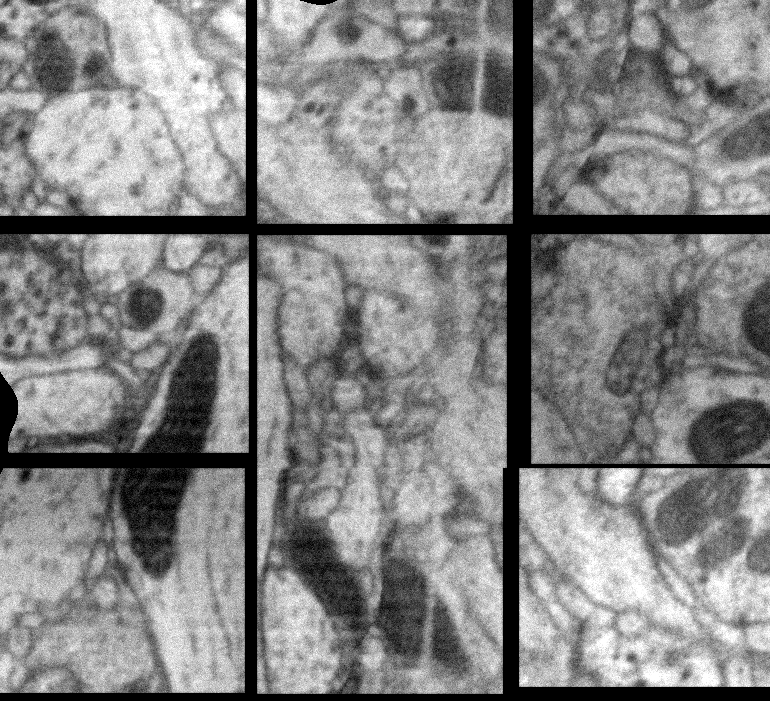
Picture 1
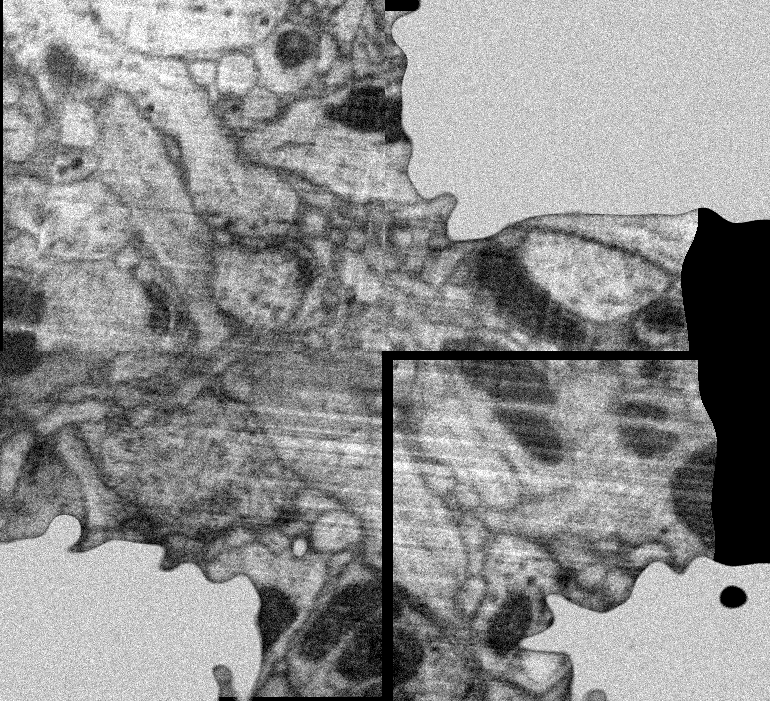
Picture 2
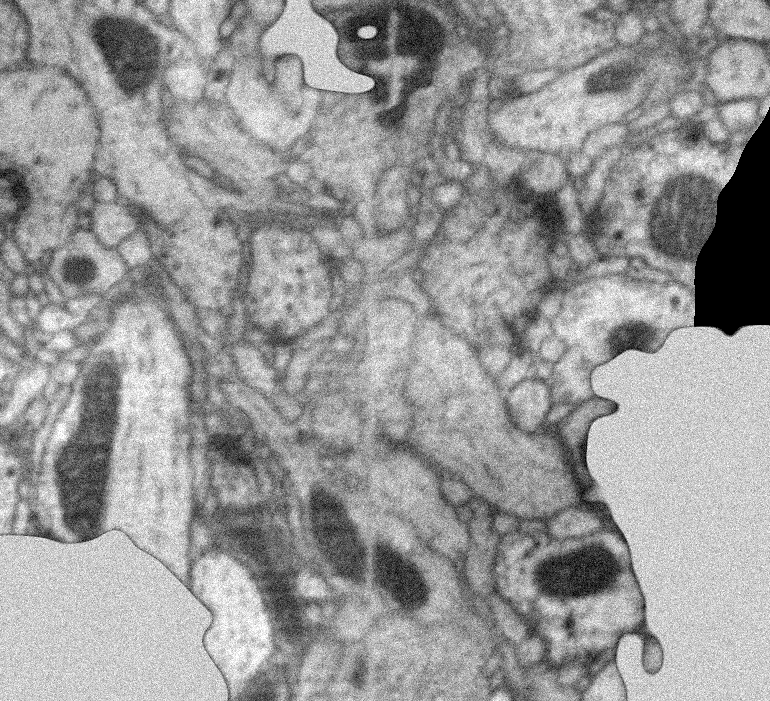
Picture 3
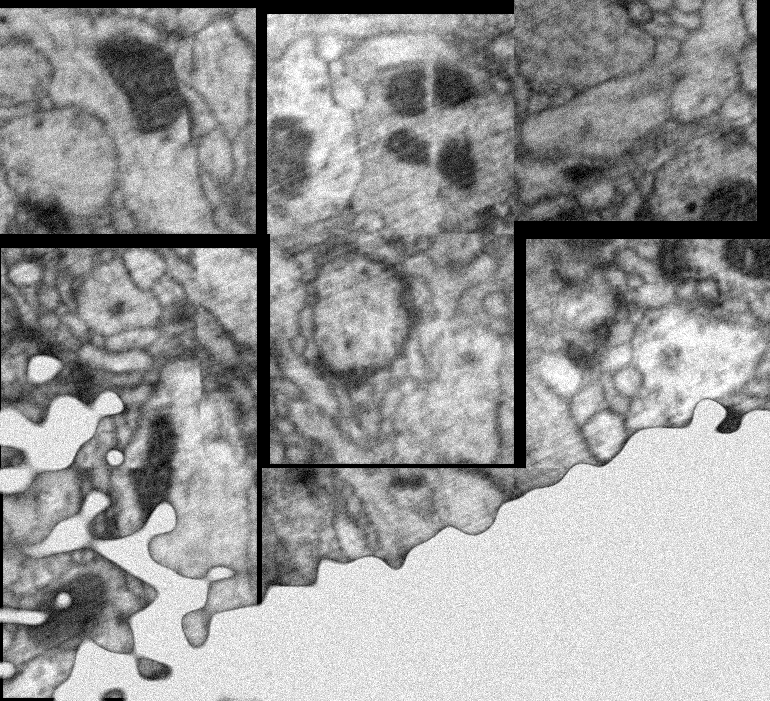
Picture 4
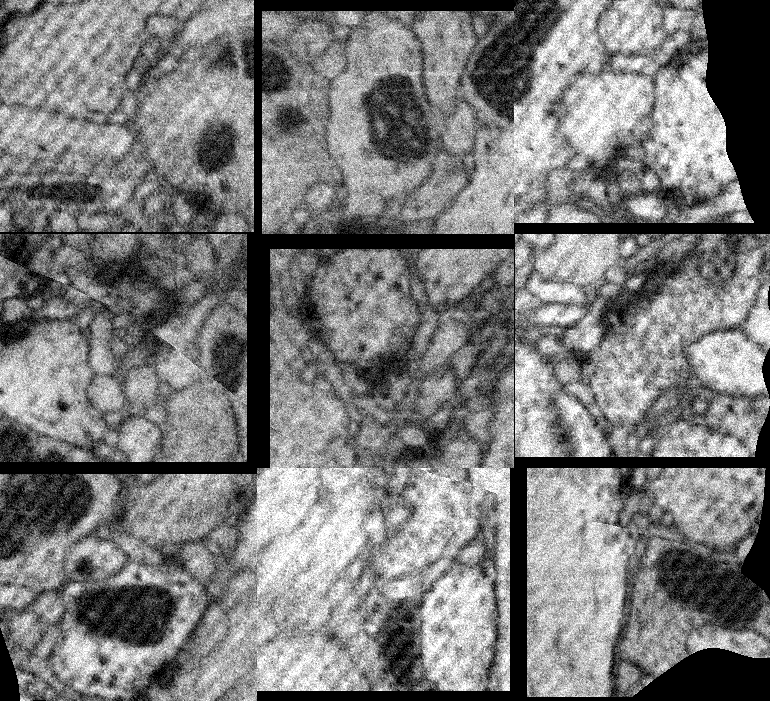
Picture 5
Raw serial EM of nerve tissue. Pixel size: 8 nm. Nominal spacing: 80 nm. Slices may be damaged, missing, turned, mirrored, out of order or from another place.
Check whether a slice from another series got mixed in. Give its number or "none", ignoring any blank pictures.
none

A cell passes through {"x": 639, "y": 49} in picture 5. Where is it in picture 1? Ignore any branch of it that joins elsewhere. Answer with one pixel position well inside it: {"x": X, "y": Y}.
{"x": 67, "y": 53}

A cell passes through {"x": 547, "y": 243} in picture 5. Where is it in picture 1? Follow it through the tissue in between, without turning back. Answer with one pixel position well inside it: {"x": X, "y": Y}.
{"x": 181, "y": 250}

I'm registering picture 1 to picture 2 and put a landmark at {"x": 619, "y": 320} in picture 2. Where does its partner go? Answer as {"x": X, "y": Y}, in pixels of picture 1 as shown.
{"x": 336, "y": 689}

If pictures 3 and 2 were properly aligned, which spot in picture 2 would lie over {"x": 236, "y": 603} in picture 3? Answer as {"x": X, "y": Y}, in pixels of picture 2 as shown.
{"x": 574, "y": 282}

